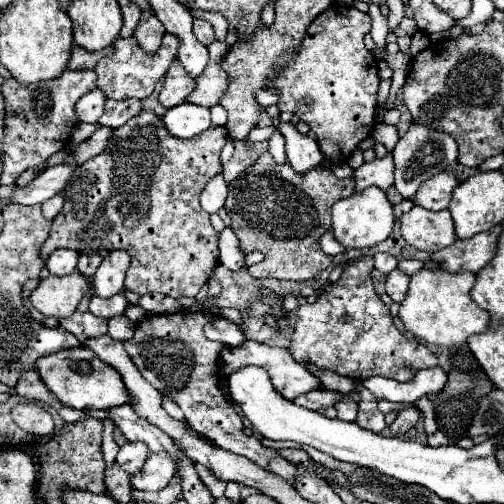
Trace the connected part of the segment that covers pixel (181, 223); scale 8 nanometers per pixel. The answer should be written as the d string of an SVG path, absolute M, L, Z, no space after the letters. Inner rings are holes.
M141 111L139 115L131 117L131 121L127 121L125 125L121 125L119 129L115 129L111 133L111 141L109 141L109 147L95 155L93 159L85 161L83 165L77 165L69 183L65 185L65 205L61 209L61 213L53 219L53 227L51 227L51 233L49 233L49 239L45 241L43 249L41 249L41 257L49 257L49 253L53 253L55 249L59 247L65 247L65 249L75 249L75 251L83 251L83 249L127 249L131 253L131 267L127 271L127 277L125 277L125 289L137 293L139 297L141 295L147 295L147 293L163 293L163 295L169 295L169 297L197 297L199 289L207 283L209 279L209 259L219 259L219 249L217 249L217 239L219 239L219 233L211 227L211 221L209 221L209 213L205 213L199 205L199 195L203 191L203 187L207 185L209 179L213 179L215 175L221 173L221 149L223 145L227 143L227 129L225 127L211 127L207 131L203 131L203 135L197 135L197 137L191 137L191 139L177 139L173 137L169 131L163 129L163 121L159 115L155 115L155 111Z

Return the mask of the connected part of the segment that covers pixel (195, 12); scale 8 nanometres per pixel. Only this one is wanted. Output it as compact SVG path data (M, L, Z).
M191 9L191 15L209 21L209 23L213 25L213 29L215 29L217 39L219 39L219 41L221 41L221 39L225 41L225 35L227 35L229 23L227 23L227 19L225 19L221 13L217 13L217 11L203 11L203 9Z

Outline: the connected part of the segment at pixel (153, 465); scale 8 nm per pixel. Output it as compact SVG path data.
M153 453L147 465L131 477L133 489L139 491L159 491L175 477L175 461L167 453Z

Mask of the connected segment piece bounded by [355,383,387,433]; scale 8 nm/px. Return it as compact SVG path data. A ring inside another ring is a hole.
M357 383L356 387L361 401L359 401L359 413L355 423L359 423L363 429L369 429L373 433L381 433L387 427L387 423L385 423L385 415L377 409L375 395L360 383Z

